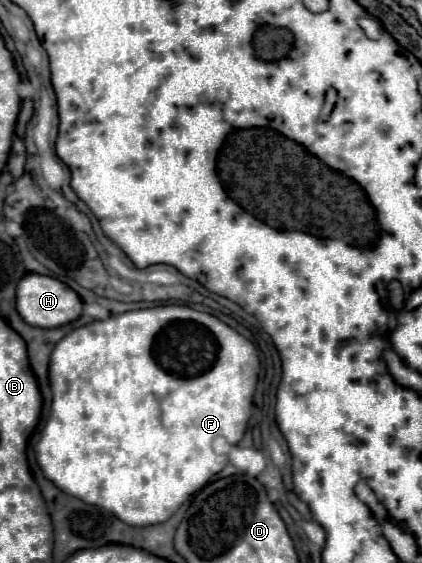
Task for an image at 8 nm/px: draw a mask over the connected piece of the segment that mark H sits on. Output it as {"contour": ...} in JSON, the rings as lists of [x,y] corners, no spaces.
{"contour":[[[27,273],[17,285],[17,311],[23,317],[23,321],[33,327],[53,329],[53,327],[67,325],[67,323],[79,319],[81,309],[83,309],[81,297],[71,287],[61,283],[59,279],[53,279],[47,275],[37,275],[37,273]]]}

